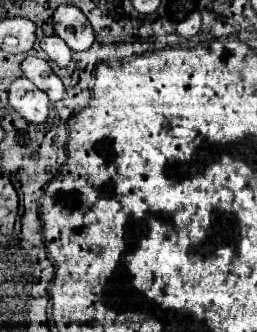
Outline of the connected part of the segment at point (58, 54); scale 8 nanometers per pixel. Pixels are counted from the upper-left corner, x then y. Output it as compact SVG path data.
M58 35L42 37L42 39L40 39L40 47L42 47L44 53L48 55L48 59L54 61L58 67L68 67L70 59L72 59L72 51L68 49L68 45L66 45Z

